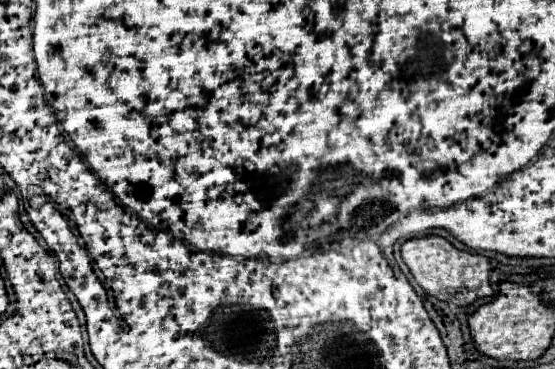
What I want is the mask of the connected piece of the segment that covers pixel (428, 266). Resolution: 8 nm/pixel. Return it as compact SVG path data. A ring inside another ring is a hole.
M422 236L406 240L402 244L402 260L410 268L410 274L422 286L422 290L442 302L468 306L478 298L494 294L490 288L490 260L480 254L462 252L440 236Z

